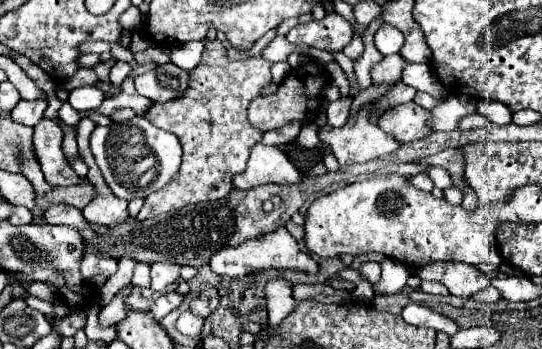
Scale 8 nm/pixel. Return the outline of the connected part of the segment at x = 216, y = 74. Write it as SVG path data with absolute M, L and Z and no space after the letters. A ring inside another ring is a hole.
M205 40L205 54L197 68L191 72L191 82L181 100L167 104L153 104L145 114L157 128L173 132L183 148L183 162L179 178L165 186L161 192L149 194L137 220L155 218L159 214L181 210L187 204L225 198L233 190L233 176L245 170L253 144L261 142L263 132L249 124L247 108L261 88L271 82L271 62L261 56L249 60L229 60L223 42Z

